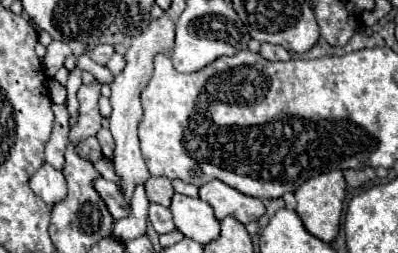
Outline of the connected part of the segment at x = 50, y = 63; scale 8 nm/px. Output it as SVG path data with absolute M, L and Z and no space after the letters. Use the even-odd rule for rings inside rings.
M52 41L52 43L48 45L46 57L42 59L48 77L54 77L56 71L64 65L64 59L70 57L70 55L72 55L72 51L70 51L70 47L68 47L66 43L62 43L62 41Z

